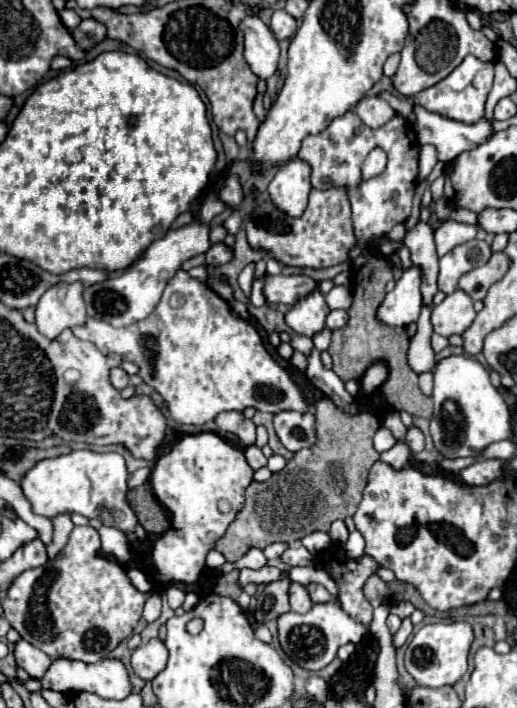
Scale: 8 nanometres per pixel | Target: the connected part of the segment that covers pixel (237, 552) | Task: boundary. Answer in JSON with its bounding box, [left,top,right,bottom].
[216,398,378,562]

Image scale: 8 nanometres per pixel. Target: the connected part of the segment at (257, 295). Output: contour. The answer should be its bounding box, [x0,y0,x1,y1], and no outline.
[250,274,266,306]

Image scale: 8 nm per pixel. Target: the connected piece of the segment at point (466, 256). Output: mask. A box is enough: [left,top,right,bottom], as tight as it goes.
[438,240,492,294]

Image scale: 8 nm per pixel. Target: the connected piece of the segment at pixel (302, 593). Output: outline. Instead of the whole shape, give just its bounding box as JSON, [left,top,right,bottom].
[290,584,314,612]

